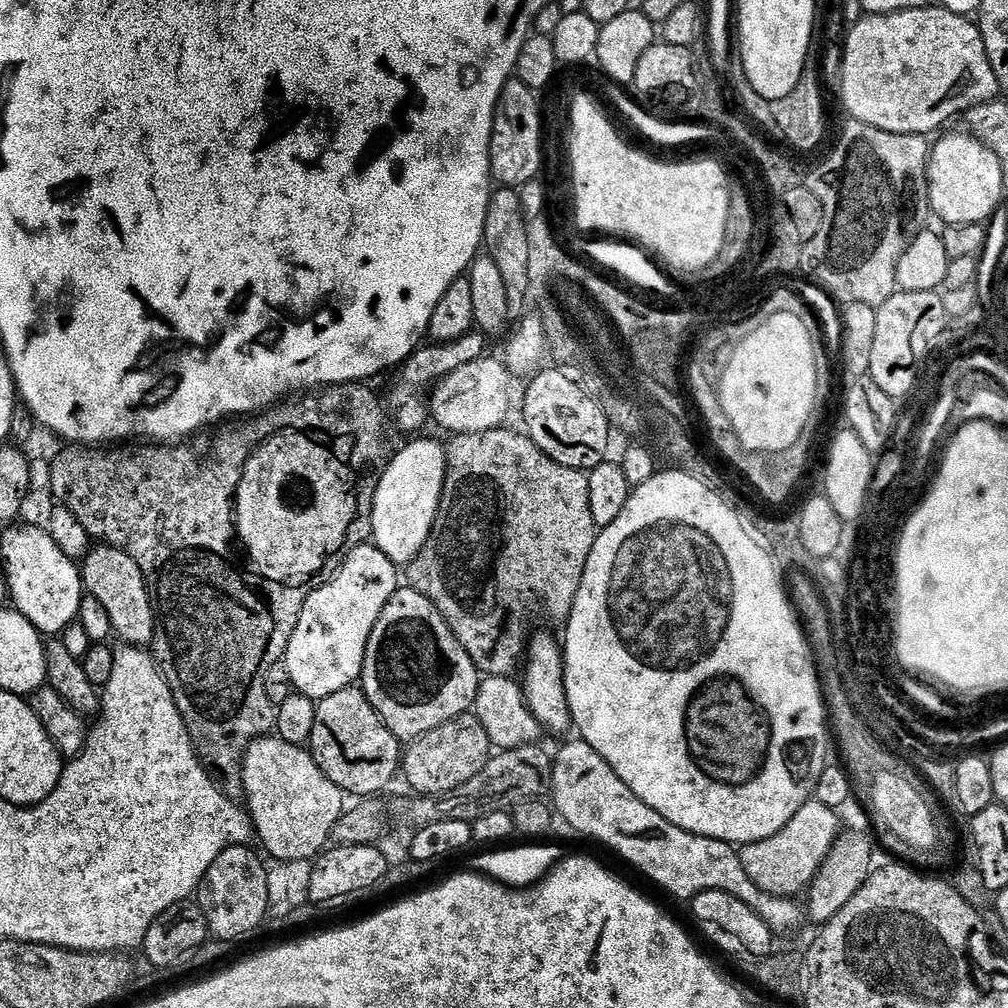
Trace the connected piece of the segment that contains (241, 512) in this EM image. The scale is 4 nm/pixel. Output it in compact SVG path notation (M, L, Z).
M292 438L288 442L288 448L292 453L285 460L268 460L268 448L261 446L253 452L252 457L244 464L244 472L240 475L240 484L236 487L236 495L234 497L234 532L244 543L243 551L248 555L248 562L254 565L266 576L277 577L281 582L304 582L307 576L312 576L315 572L320 572L324 568L324 563L339 550L345 547L344 539L348 536L348 527L352 524L352 500L348 497L348 488L344 485L342 477L336 473L336 468L330 461L324 457L320 450L321 445L313 441L298 440Z

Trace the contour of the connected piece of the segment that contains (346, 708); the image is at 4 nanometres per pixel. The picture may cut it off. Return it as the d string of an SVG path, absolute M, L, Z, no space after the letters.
M341 686L338 694L330 694L325 700L316 704L316 717L312 727L310 741L312 760L322 770L322 774L334 786L338 786L345 794L360 796L359 798L372 798L380 792L392 779L397 779L398 769L402 764L402 744L395 734L384 725L384 721L376 715L370 702L363 692L356 686Z

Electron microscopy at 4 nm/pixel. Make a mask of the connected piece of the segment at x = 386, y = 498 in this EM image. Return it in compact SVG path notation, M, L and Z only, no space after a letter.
M409 439L408 445L389 462L372 492L372 536L371 543L386 556L393 566L407 566L415 560L422 550L426 538L432 529L432 523L438 510L438 502L444 485L447 468L446 448L436 440Z

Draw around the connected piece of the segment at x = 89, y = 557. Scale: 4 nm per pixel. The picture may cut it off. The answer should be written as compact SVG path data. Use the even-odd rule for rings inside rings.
M96 546L82 560L82 579L85 593L101 604L109 618L111 635L117 636L121 645L148 646L153 643L158 628L156 614L152 610L150 589L144 584L144 575L136 569L136 561L120 548Z

